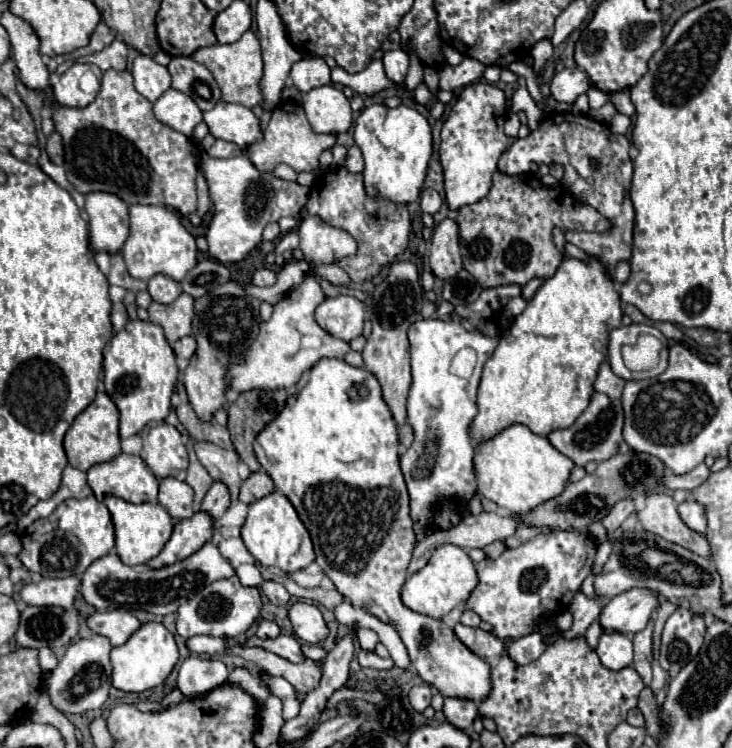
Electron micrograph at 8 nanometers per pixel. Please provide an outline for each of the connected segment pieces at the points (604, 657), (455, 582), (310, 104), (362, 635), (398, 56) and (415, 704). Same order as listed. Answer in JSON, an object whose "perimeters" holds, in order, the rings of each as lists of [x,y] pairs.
{"perimeters":[[[[603,633],[595,653],[611,671],[621,671],[633,663],[633,643],[623,633]]],[[[441,545],[433,551],[431,559],[427,561],[423,569],[407,577],[401,589],[401,601],[403,605],[407,605],[409,609],[421,615],[441,619],[453,607],[467,601],[467,595],[471,595],[471,591],[475,589],[475,583],[477,583],[477,573],[475,573],[475,565],[469,559],[467,551],[455,545]]],[[[325,85],[303,95],[303,109],[315,133],[345,133],[353,123],[353,111],[343,91]]],[[[359,629],[355,633],[357,633],[357,639],[359,639],[361,649],[367,649],[367,651],[373,651],[375,649],[375,643],[379,641],[375,631],[371,631],[371,629]]],[[[395,49],[395,51],[387,51],[381,61],[385,75],[395,83],[403,83],[409,69],[409,55],[403,49]]],[[[421,683],[421,685],[415,685],[411,691],[409,691],[409,703],[415,711],[423,713],[432,700],[432,688],[427,683]]]]}

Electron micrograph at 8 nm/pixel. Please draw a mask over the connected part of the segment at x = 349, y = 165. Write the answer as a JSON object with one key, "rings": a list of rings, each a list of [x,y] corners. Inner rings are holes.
{"rings":[[[349,147],[349,153],[347,153],[347,159],[345,159],[345,169],[349,173],[361,173],[363,171],[363,155],[359,151],[359,147]]]}

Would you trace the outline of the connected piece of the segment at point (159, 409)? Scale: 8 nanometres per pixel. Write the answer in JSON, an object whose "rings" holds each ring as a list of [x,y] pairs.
{"rings":[[[129,321],[123,331],[113,335],[109,345],[103,351],[103,383],[107,389],[107,395],[119,409],[119,435],[121,439],[127,439],[131,435],[139,435],[141,429],[149,421],[161,421],[167,417],[171,409],[171,393],[177,383],[177,365],[173,349],[169,347],[163,329],[151,321]]]}

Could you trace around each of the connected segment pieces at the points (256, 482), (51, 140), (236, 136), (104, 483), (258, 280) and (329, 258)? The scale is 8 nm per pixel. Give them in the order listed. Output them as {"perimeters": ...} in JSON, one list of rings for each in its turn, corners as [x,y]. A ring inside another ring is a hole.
{"perimeters":[[[[259,469],[259,471],[251,473],[251,477],[247,481],[243,481],[241,493],[239,493],[239,501],[249,505],[249,503],[273,493],[273,491],[275,491],[275,485],[273,485],[271,477],[263,469]]],[[[53,131],[53,133],[47,137],[45,151],[47,151],[49,159],[51,159],[55,165],[63,165],[63,145],[61,145],[61,135],[59,135],[57,131]]],[[[219,101],[213,109],[203,113],[203,121],[207,123],[209,133],[215,139],[231,141],[241,149],[263,137],[259,129],[259,119],[253,115],[251,109],[239,103]]],[[[117,455],[107,463],[93,465],[87,482],[95,497],[115,495],[129,503],[157,503],[157,479],[137,455]]],[[[257,269],[253,273],[253,279],[251,279],[251,283],[257,285],[257,287],[269,287],[275,281],[277,281],[277,273],[271,271],[271,269]]],[[[305,217],[299,225],[299,247],[309,263],[335,263],[357,251],[355,239],[347,231],[339,231],[319,217]]]]}

